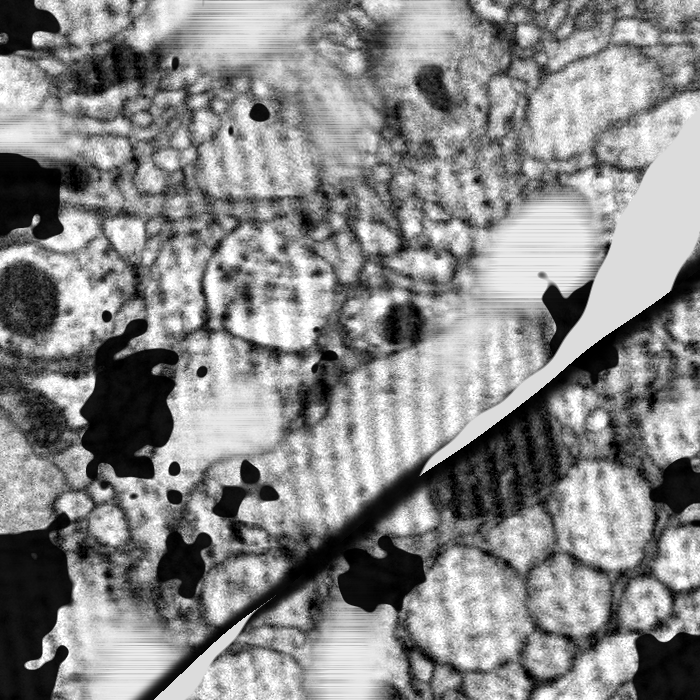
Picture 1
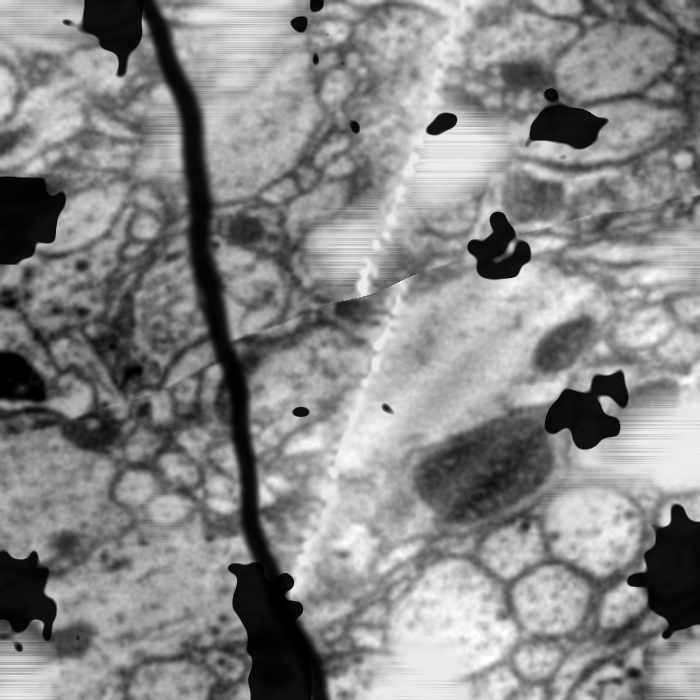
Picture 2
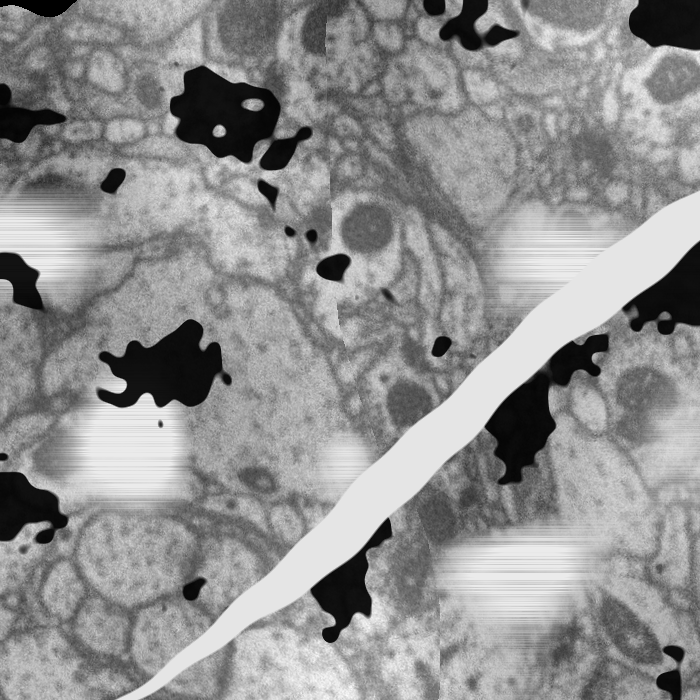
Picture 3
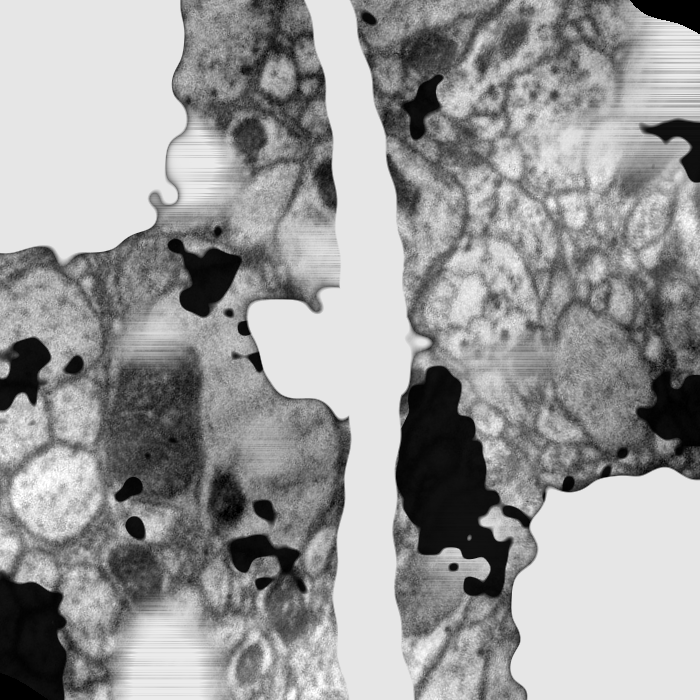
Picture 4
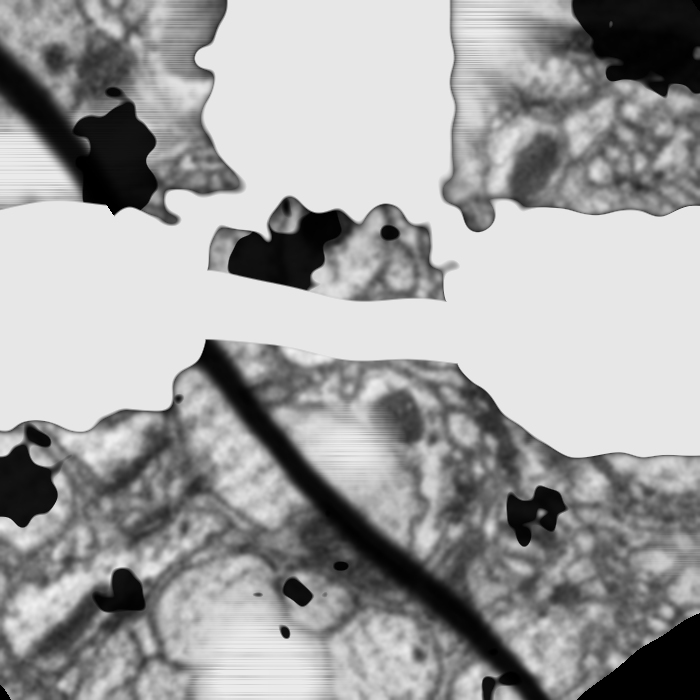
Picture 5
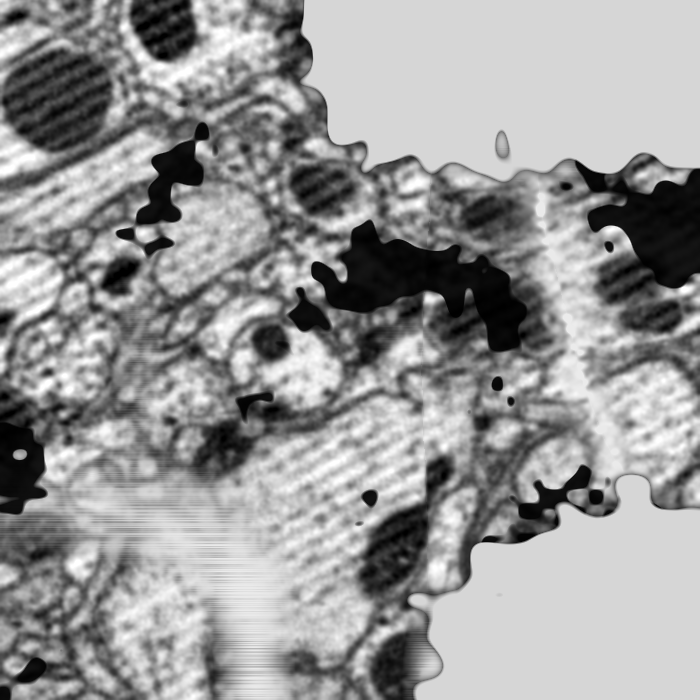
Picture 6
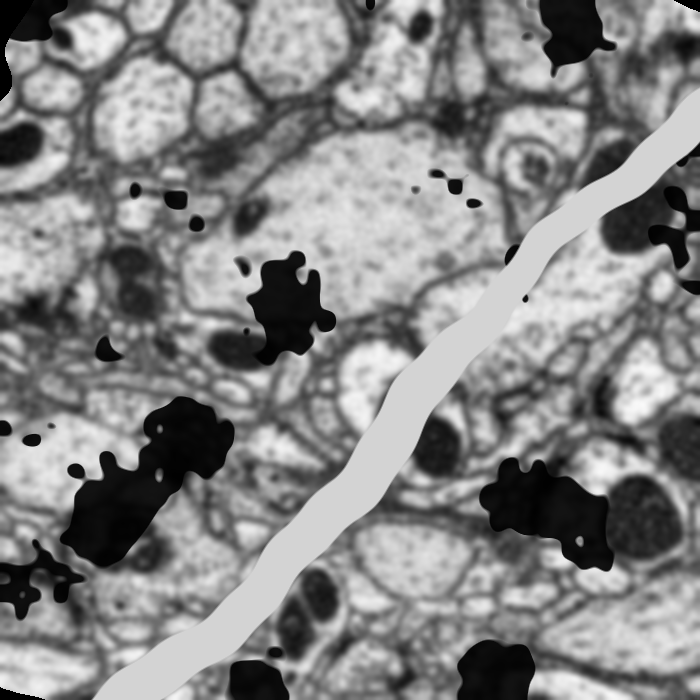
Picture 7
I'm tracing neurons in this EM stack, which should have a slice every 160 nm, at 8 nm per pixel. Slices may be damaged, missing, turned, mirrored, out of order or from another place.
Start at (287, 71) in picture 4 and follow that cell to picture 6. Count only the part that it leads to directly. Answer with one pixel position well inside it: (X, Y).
(78, 565)

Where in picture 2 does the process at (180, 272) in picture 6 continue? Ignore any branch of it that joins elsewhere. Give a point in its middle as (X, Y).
(242, 142)

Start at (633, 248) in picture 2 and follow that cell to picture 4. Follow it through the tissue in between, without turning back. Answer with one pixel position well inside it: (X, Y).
(321, 543)

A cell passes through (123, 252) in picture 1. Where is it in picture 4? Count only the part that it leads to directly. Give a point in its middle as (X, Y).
(572, 205)

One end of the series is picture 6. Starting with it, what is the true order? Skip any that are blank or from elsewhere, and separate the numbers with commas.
6, 3, 7, 5, 1, 4, 2

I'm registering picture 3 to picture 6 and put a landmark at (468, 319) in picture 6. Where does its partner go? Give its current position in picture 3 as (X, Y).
(379, 424)

